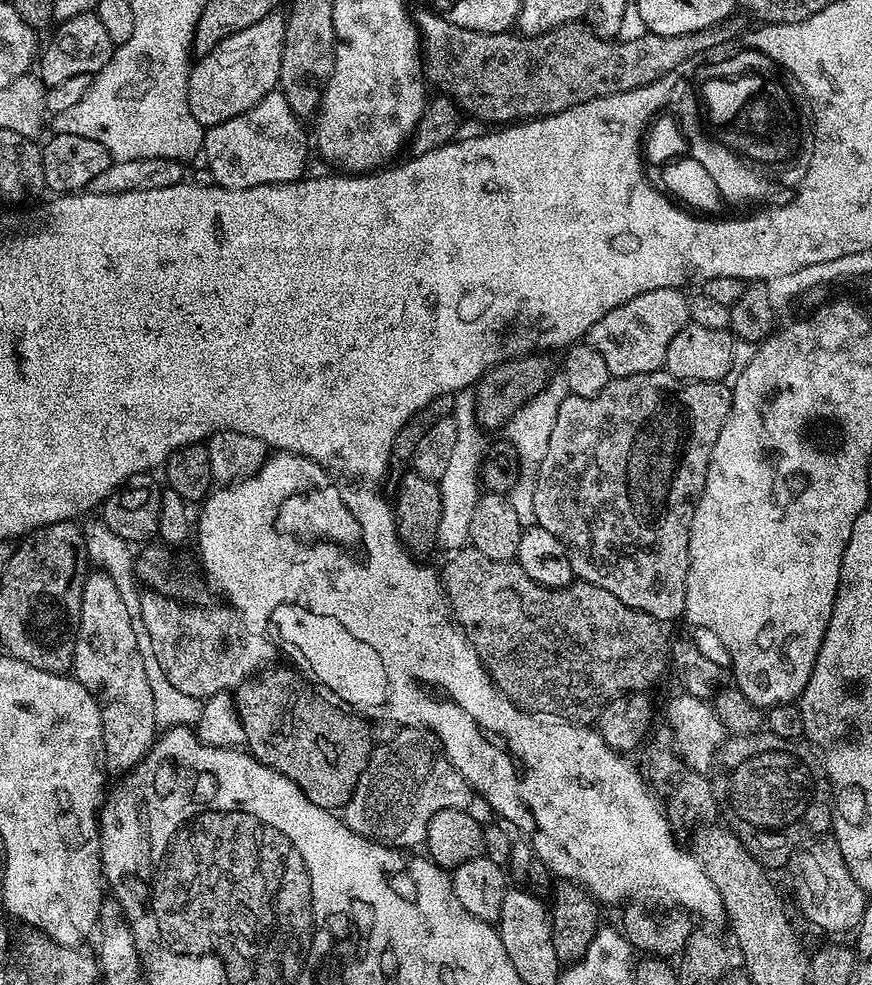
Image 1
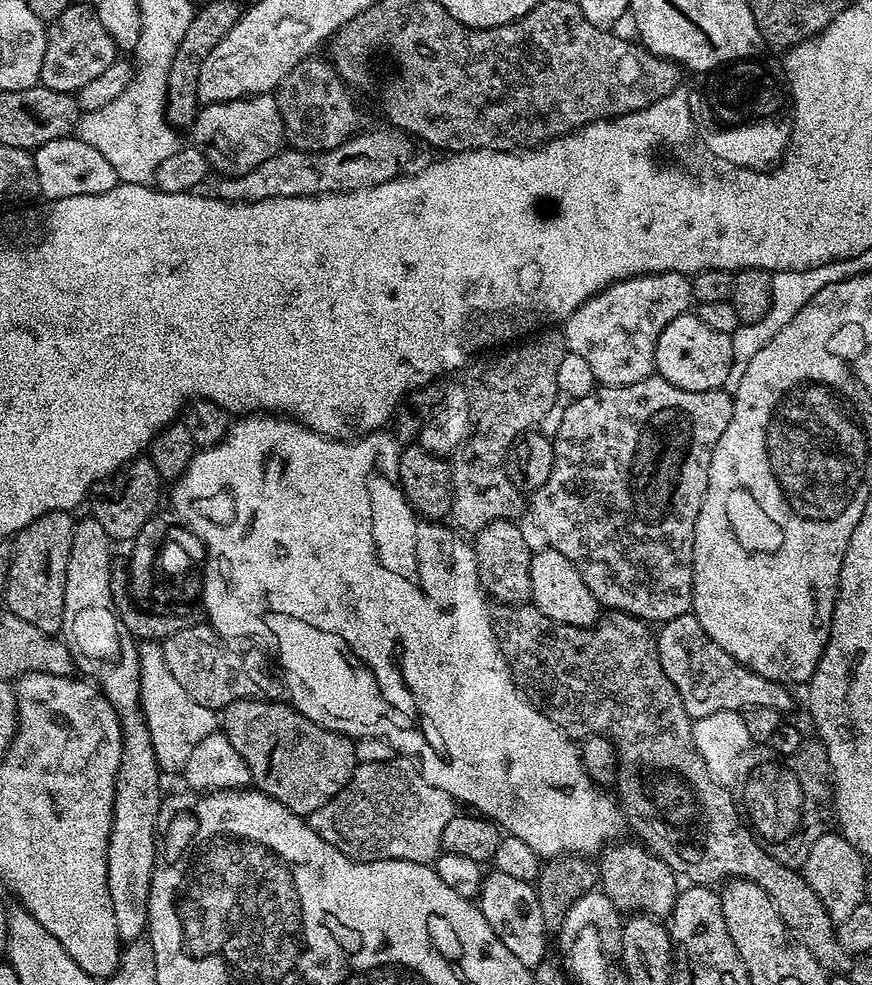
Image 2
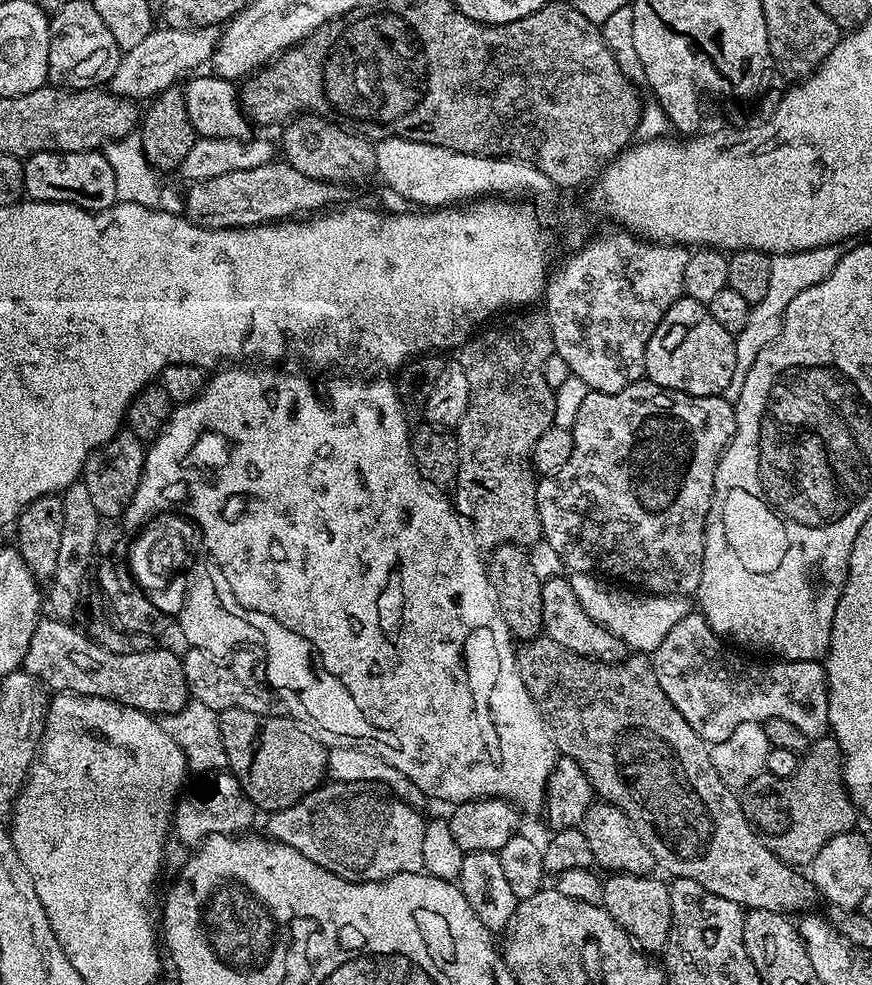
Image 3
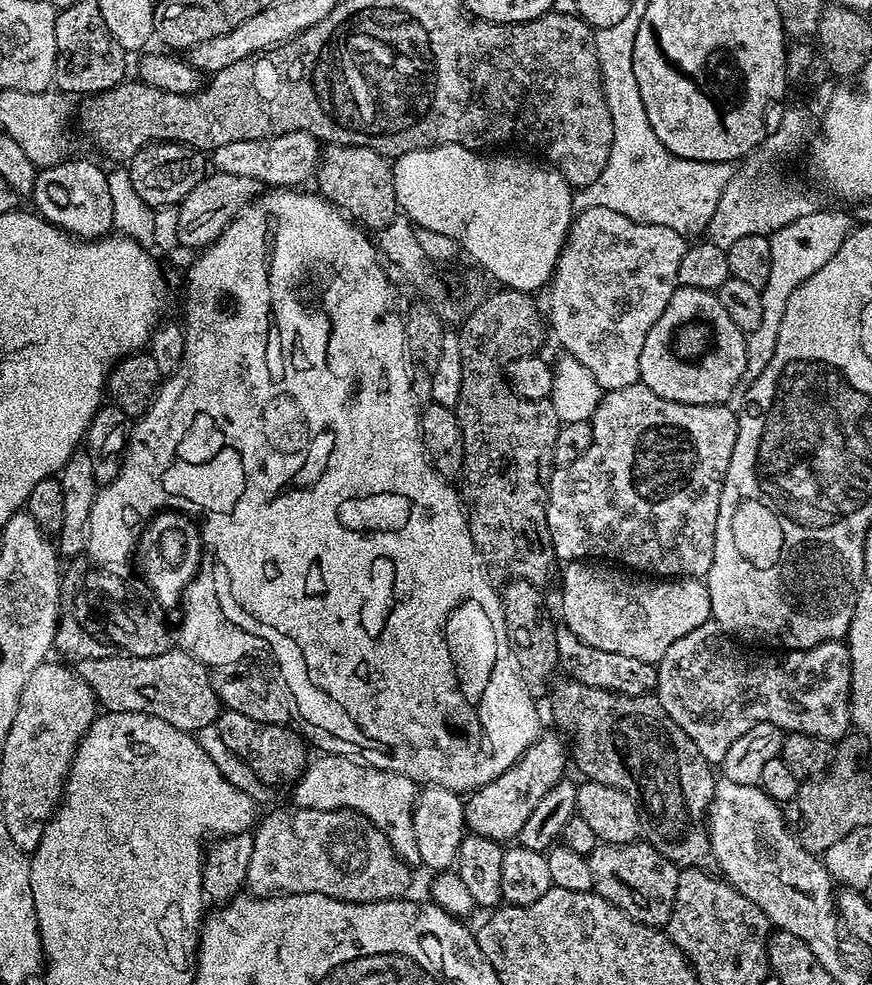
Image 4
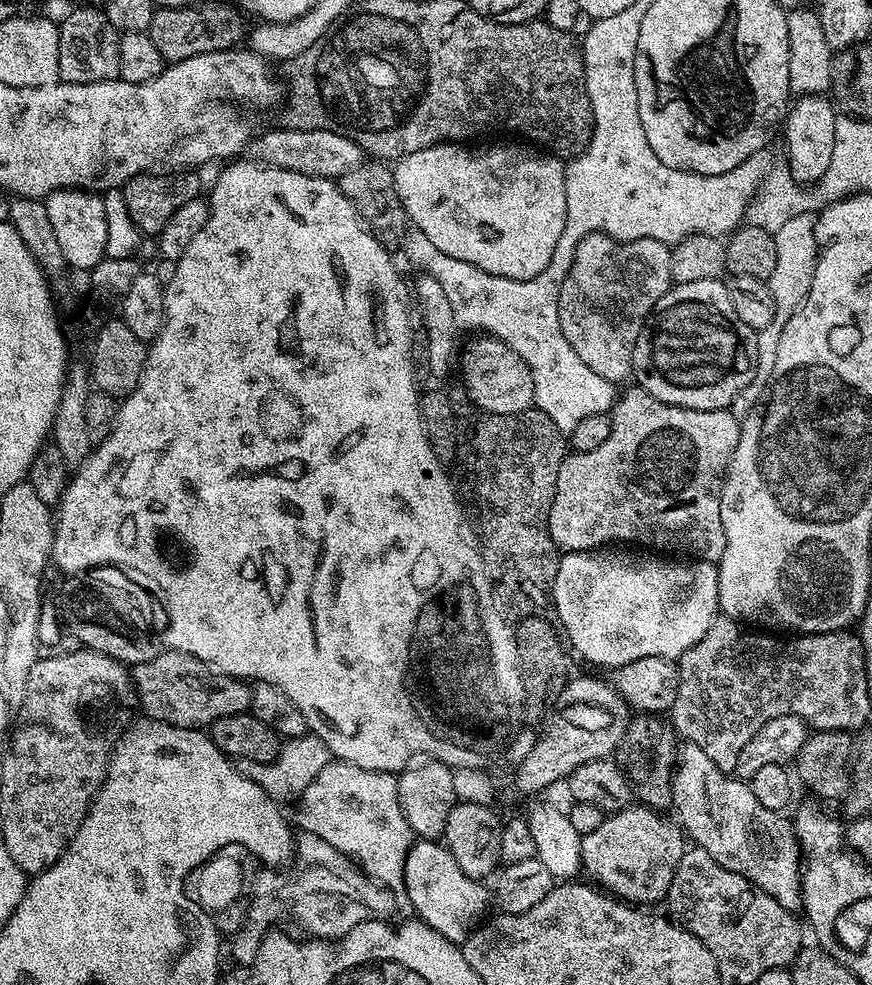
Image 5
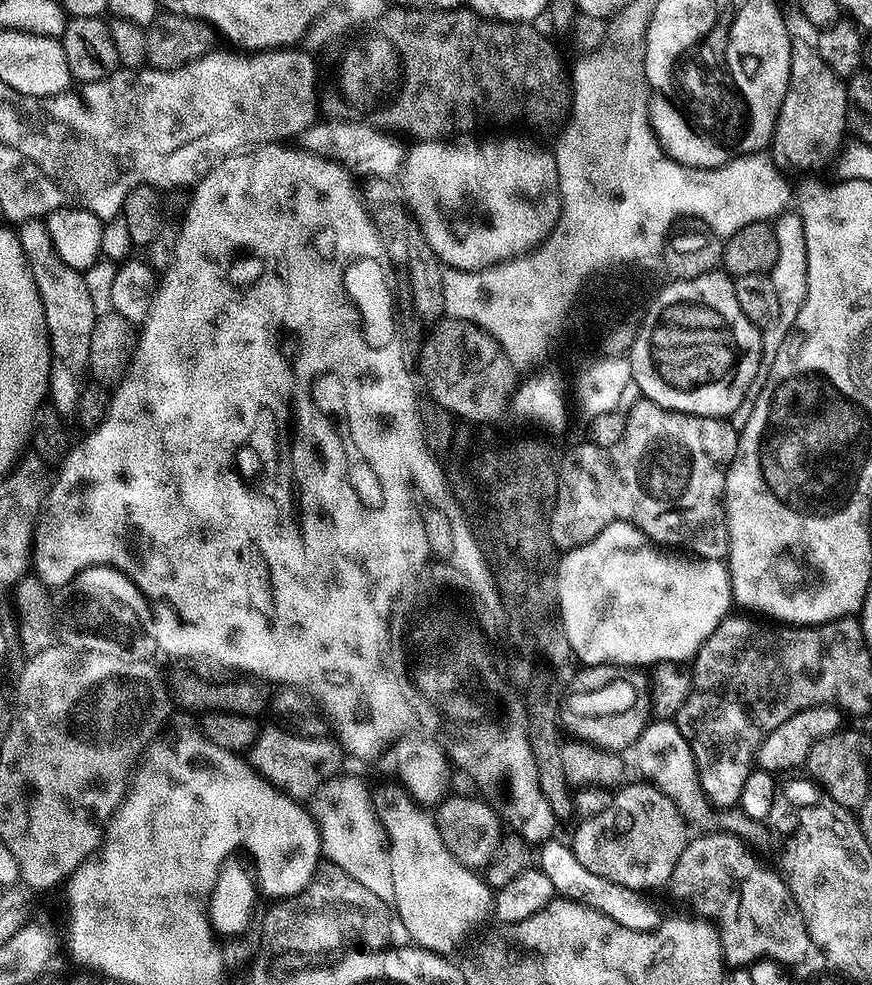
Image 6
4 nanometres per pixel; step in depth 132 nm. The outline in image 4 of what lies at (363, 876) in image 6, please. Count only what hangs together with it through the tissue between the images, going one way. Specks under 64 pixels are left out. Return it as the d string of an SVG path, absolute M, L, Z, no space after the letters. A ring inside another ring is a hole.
M320 754L317 757L317 760L315 757L305 767L299 780L295 781L295 803L301 808L313 808L314 810L337 811L340 808L347 808L350 811L356 811L358 815L364 816L369 824L382 832L393 852L401 860L404 860L410 866L419 865L420 855L418 854L418 842L414 842L414 818L412 817L412 810L416 807L418 795L416 781L385 768L371 768L368 764L350 756Z

